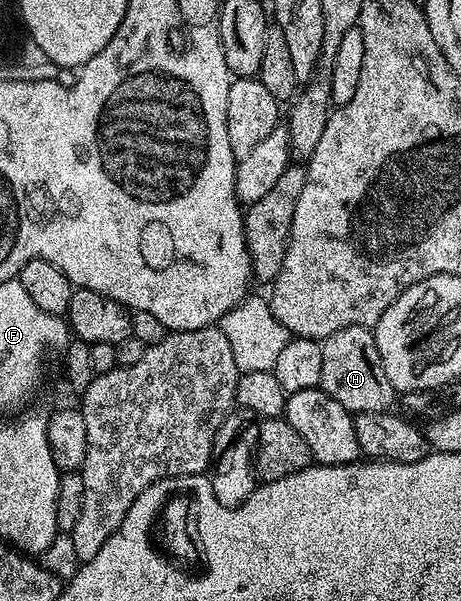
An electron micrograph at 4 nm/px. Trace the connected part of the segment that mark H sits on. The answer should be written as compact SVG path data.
M364 325L343 327L335 335L321 342L323 351L323 375L319 388L331 399L343 403L351 414L383 413L394 408L395 390L387 371L383 371L383 359L379 359L379 347L373 338L373 329Z

